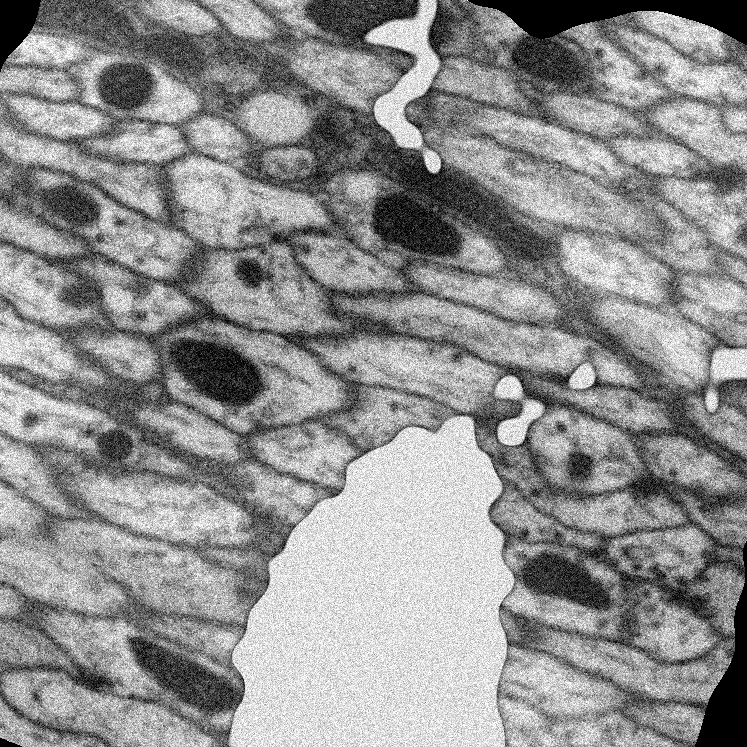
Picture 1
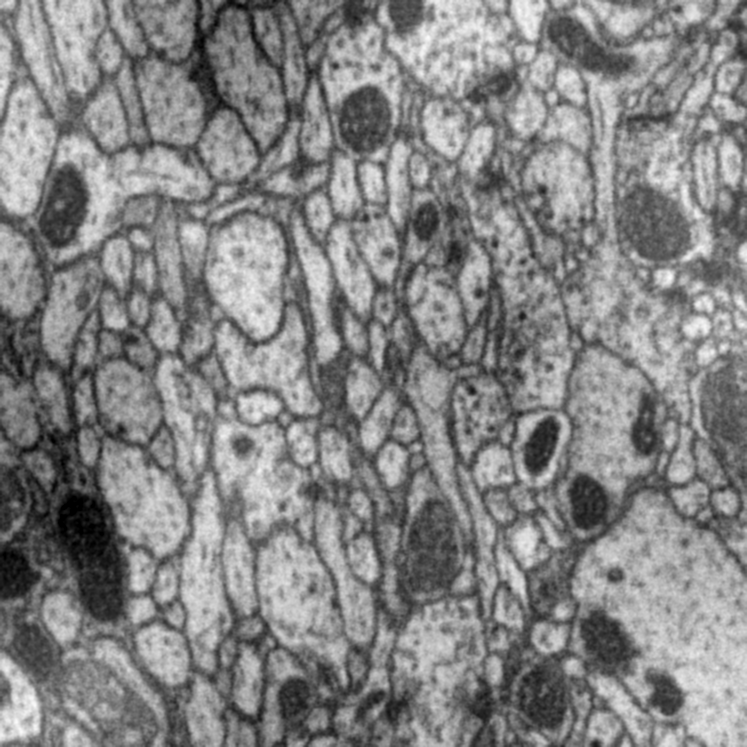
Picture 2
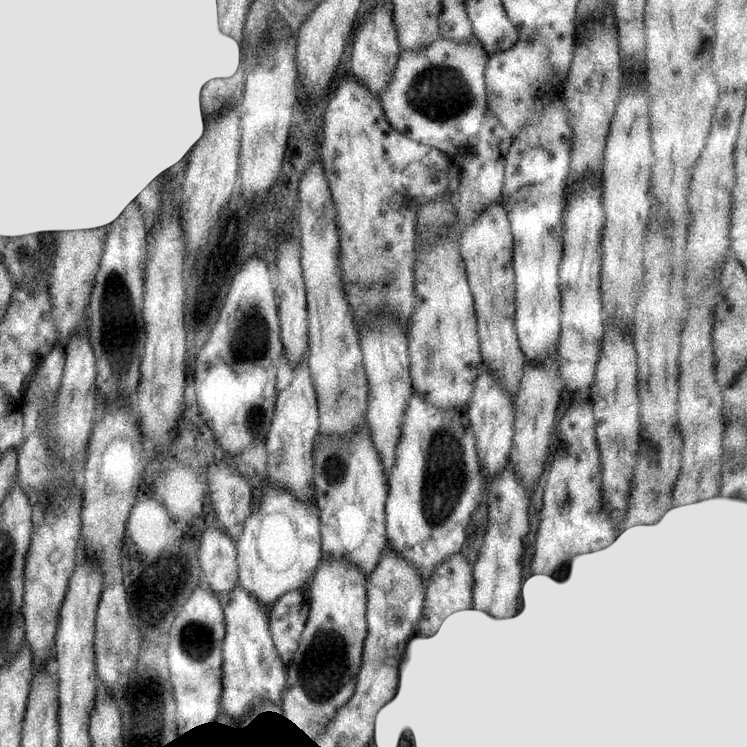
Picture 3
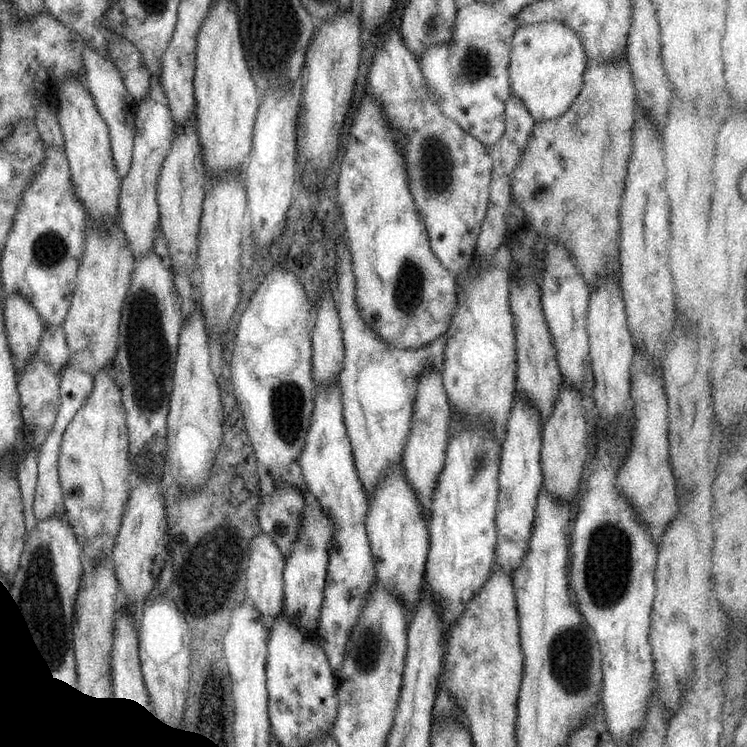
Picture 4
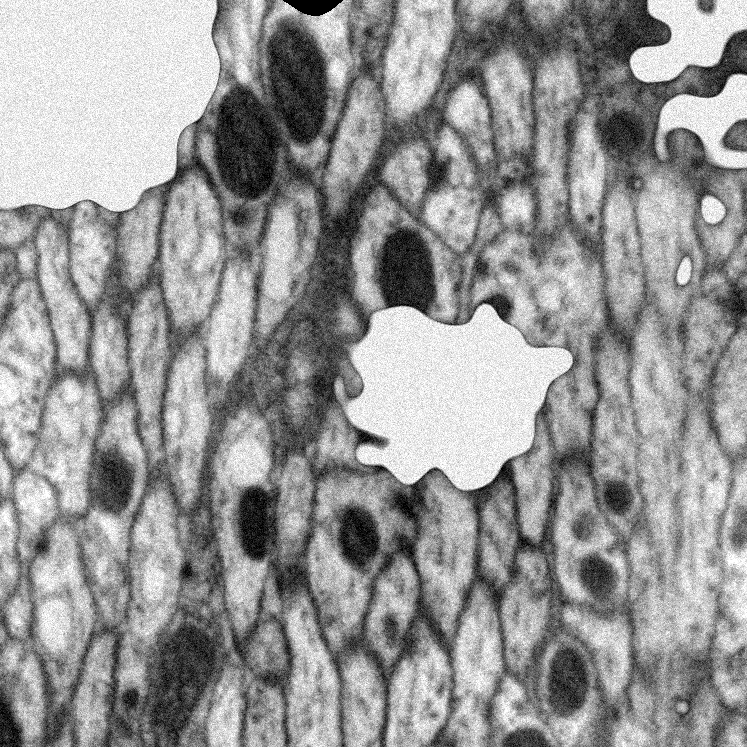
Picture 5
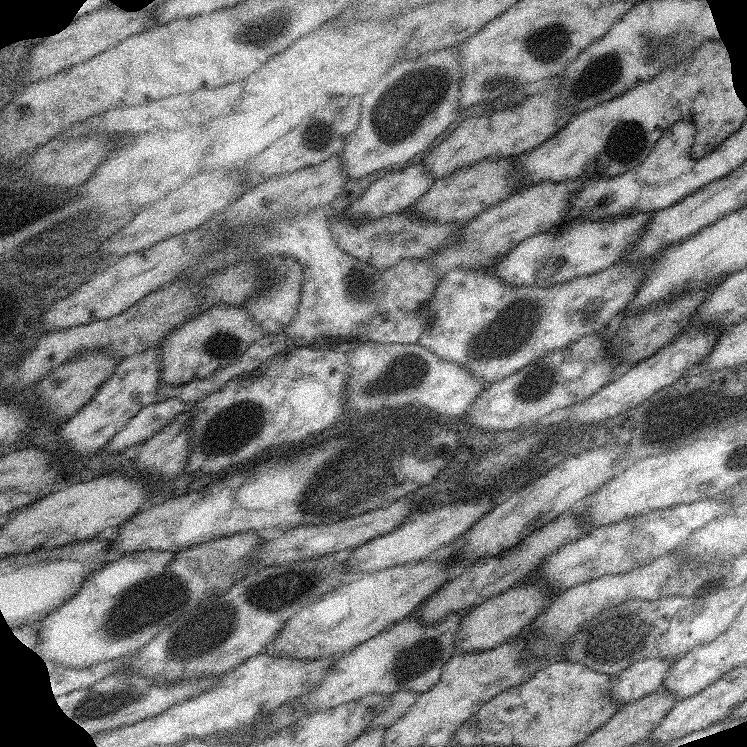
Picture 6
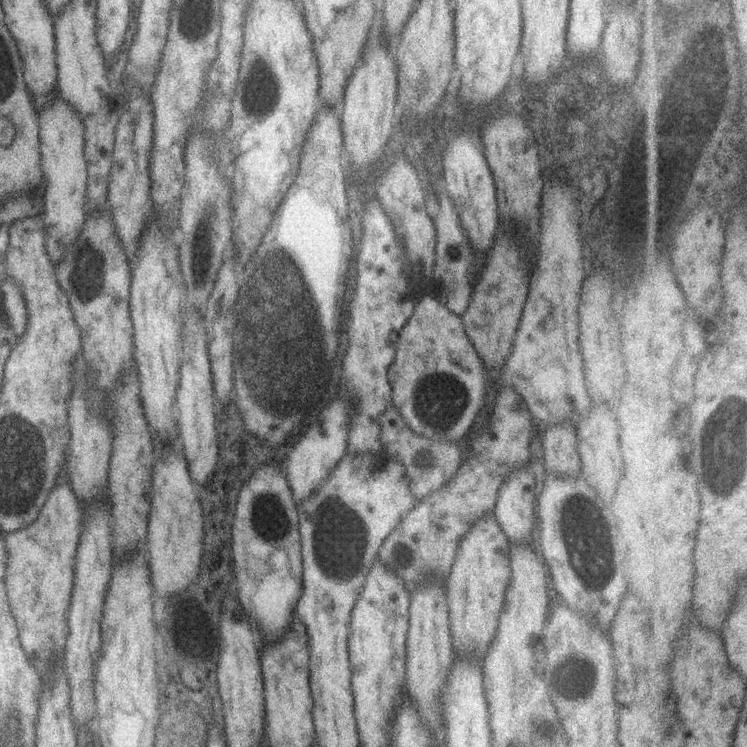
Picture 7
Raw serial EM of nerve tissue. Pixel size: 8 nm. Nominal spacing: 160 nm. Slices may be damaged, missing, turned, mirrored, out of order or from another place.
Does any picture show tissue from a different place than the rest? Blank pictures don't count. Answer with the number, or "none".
2

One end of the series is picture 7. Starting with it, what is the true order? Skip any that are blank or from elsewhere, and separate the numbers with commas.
7, 6, 5, 4, 3, 1

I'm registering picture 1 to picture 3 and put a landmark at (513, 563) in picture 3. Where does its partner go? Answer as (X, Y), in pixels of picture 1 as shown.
(104, 411)

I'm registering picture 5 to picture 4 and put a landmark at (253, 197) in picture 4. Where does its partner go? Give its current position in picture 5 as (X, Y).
(224, 301)

